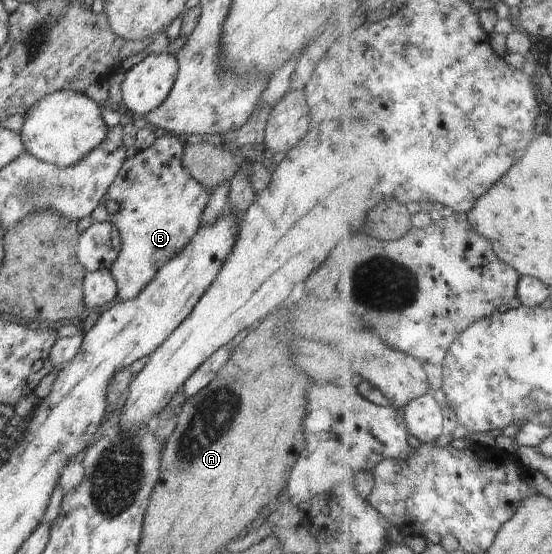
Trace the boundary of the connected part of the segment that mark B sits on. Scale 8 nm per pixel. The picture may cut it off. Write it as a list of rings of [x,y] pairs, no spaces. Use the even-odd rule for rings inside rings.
[[[168,133],[155,138],[151,148],[139,150],[133,158],[126,159],[119,169],[117,178],[108,188],[103,202],[90,215],[93,223],[109,223],[119,231],[120,251],[109,268],[117,284],[118,300],[132,301],[137,298],[153,280],[159,268],[177,256],[201,227],[201,216],[210,198],[210,191],[193,180],[183,168],[181,159],[185,148],[184,141],[175,135]],[[109,200],[119,204],[115,214],[110,214],[105,208]]]

